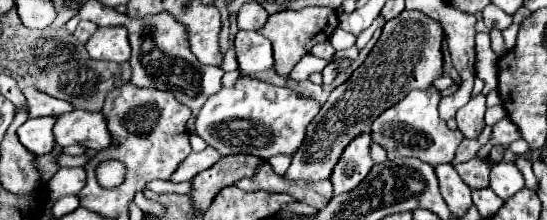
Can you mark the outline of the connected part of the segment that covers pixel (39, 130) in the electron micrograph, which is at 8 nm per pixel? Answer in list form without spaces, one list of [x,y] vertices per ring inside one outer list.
[[[53,117],[27,119],[27,121],[19,127],[17,133],[19,133],[21,143],[23,143],[33,155],[43,155],[43,153],[51,153],[51,149],[55,147],[53,125],[55,125],[55,119],[53,119]]]

